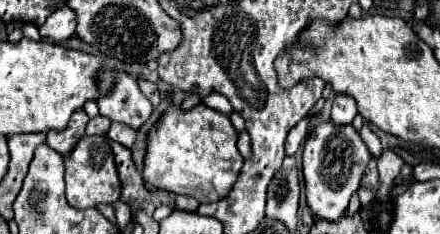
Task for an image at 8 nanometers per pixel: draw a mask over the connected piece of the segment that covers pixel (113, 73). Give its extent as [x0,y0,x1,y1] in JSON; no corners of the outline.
[97,70,153,130]

